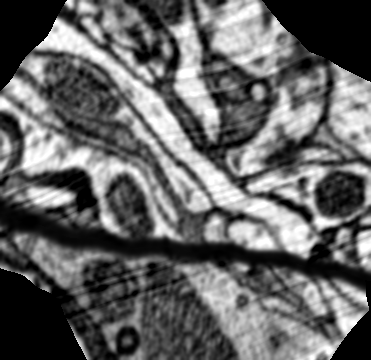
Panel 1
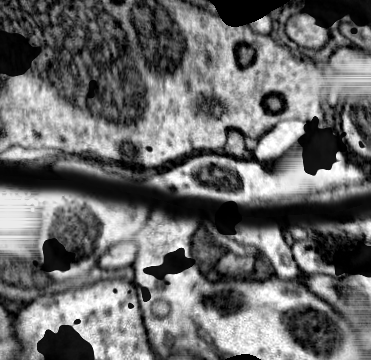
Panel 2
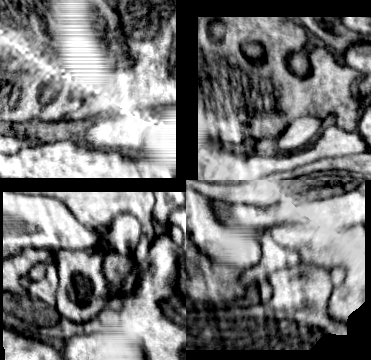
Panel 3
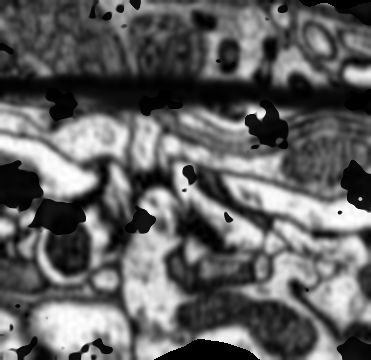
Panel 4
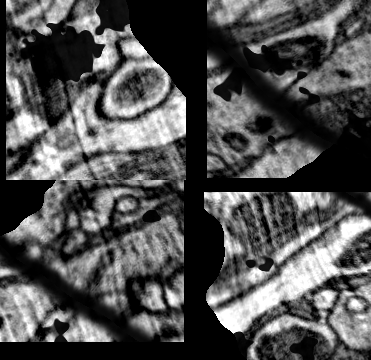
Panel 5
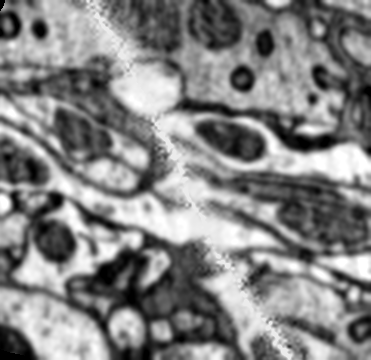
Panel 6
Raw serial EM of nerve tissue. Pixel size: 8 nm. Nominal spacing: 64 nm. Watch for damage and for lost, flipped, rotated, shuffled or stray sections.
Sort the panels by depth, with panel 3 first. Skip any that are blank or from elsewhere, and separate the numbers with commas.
3, 4, 2, 1, 6, 5

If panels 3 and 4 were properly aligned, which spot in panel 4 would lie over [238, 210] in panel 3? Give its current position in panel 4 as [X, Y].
[245, 185]

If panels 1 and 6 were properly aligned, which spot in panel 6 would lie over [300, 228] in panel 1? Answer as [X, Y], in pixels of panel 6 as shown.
[73, 195]

